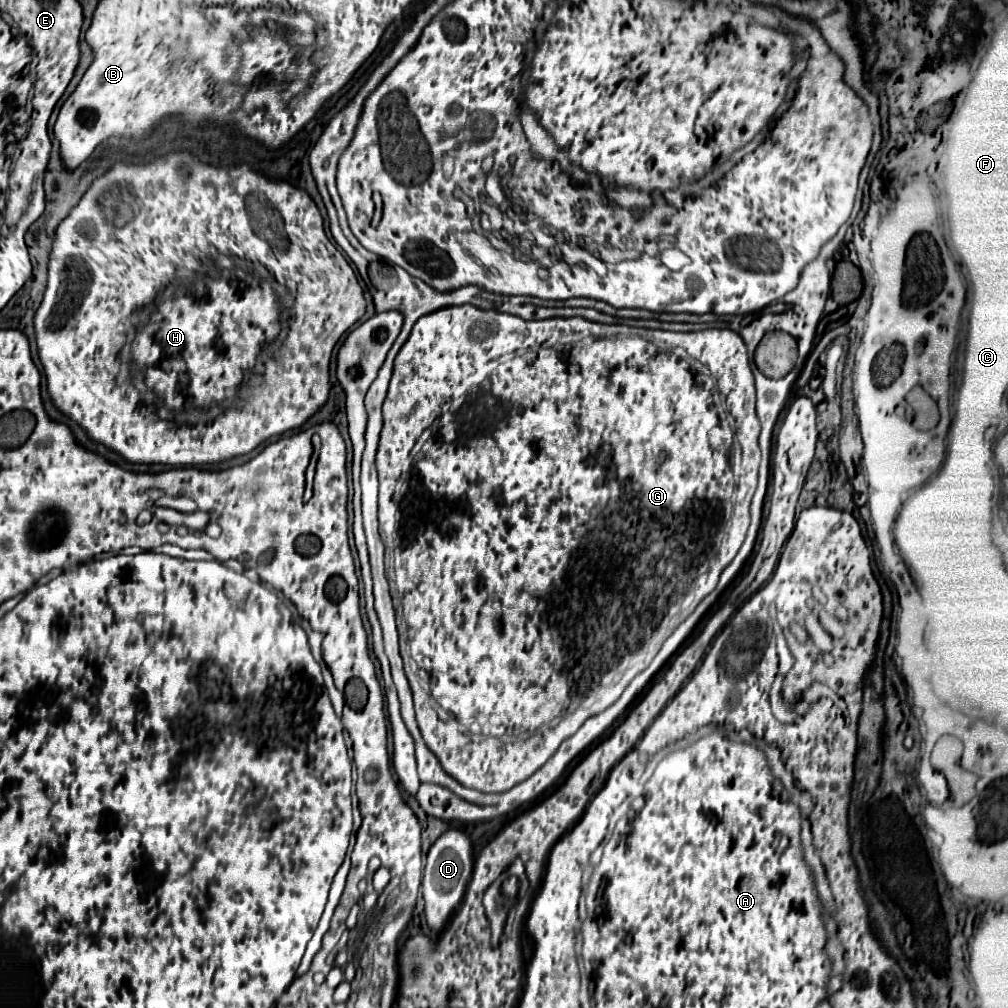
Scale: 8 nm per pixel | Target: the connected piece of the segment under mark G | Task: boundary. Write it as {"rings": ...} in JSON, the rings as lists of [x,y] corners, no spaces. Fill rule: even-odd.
{"rings":[[[457,305],[457,307],[447,307],[447,309],[439,309],[439,311],[435,311],[435,313],[429,313],[429,315],[425,315],[425,317],[421,317],[421,319],[419,319],[419,321],[417,321],[417,323],[415,323],[415,327],[413,327],[413,331],[411,331],[411,335],[409,335],[409,339],[407,339],[407,341],[405,341],[405,345],[403,345],[403,347],[401,347],[401,351],[399,351],[399,355],[397,355],[397,357],[395,357],[395,367],[393,367],[393,377],[391,377],[391,383],[389,383],[389,391],[387,391],[387,399],[385,399],[385,403],[383,403],[383,421],[385,421],[385,423],[383,423],[383,431],[381,431],[381,441],[379,441],[379,449],[377,449],[377,471],[379,471],[379,529],[381,529],[381,539],[383,539],[383,543],[385,543],[385,551],[387,551],[387,553],[385,553],[385,573],[386,573],[386,576],[387,576],[387,579],[388,579],[388,583],[389,583],[389,587],[390,587],[390,594],[391,594],[391,597],[392,597],[392,601],[393,601],[393,605],[394,605],[394,608],[395,608],[395,616],[396,616],[396,625],[397,625],[397,629],[398,629],[398,633],[399,633],[399,650],[400,650],[400,655],[401,655],[401,657],[403,657],[403,663],[405,663],[405,673],[407,673],[407,679],[409,679],[409,683],[411,683],[411,689],[413,689],[413,699],[415,699],[415,713],[417,713],[417,723],[419,723],[419,729],[421,729],[421,735],[423,735],[423,739],[425,739],[425,745],[427,745],[427,747],[429,747],[429,749],[431,749],[431,751],[433,751],[433,755],[435,755],[435,757],[437,757],[437,759],[439,759],[439,763],[441,763],[441,767],[443,767],[443,771],[445,771],[445,773],[447,773],[447,775],[451,775],[451,777],[453,777],[453,779],[455,779],[455,781],[457,781],[457,783],[461,783],[461,785],[463,785],[463,787],[469,787],[469,789],[477,789],[477,791],[481,791],[481,793],[505,793],[505,791],[509,791],[509,789],[511,789],[511,787],[515,787],[515,785],[517,785],[517,783],[521,783],[521,781],[525,781],[525,779],[529,779],[529,777],[531,777],[531,775],[533,775],[533,773],[535,773],[535,771],[537,771],[537,769],[539,769],[539,767],[543,767],[543,765],[545,765],[545,761],[547,761],[547,759],[549,759],[549,757],[551,757],[551,755],[553,755],[553,753],[555,753],[555,751],[557,751],[557,749],[559,749],[559,745],[561,745],[561,743],[563,743],[563,741],[565,741],[565,739],[567,739],[567,737],[571,737],[571,735],[573,735],[573,733],[577,733],[577,729],[579,729],[579,727],[581,727],[581,725],[583,725],[583,723],[585,723],[585,721],[587,721],[587,719],[589,719],[589,717],[593,717],[593,715],[599,715],[599,713],[601,713],[601,711],[605,711],[605,709],[607,709],[607,707],[609,707],[609,705],[613,705],[613,701],[615,701],[615,699],[619,699],[619,697],[621,697],[621,693],[623,693],[623,691],[625,691],[625,687],[627,687],[627,685],[629,685],[629,683],[631,683],[631,679],[633,679],[633,677],[635,677],[635,675],[637,675],[637,673],[641,673],[641,671],[643,671],[643,669],[645,669],[645,667],[647,667],[647,665],[649,665],[649,663],[651,663],[651,659],[653,659],[653,657],[655,657],[655,653],[657,653],[657,651],[659,651],[659,649],[661,649],[661,645],[663,645],[663,641],[665,641],[665,639],[667,639],[667,637],[669,637],[669,635],[671,635],[671,633],[673,633],[673,631],[675,631],[675,629],[677,629],[677,625],[679,625],[679,623],[683,623],[683,621],[685,621],[685,619],[683,619],[683,617],[685,617],[685,615],[687,615],[687,613],[691,613],[691,607],[693,607],[693,605],[697,605],[697,601],[699,601],[699,599],[703,599],[703,597],[705,597],[705,595],[707,595],[707,593],[709,593],[709,591],[711,591],[711,589],[715,589],[715,585],[717,585],[717,581],[719,581],[719,573],[721,573],[721,571],[723,571],[723,569],[725,569],[725,567],[727,567],[727,565],[729,565],[729,561],[731,561],[731,559],[733,559],[733,557],[735,557],[735,553],[737,553],[737,551],[739,551],[739,545],[743,545],[743,539],[745,539],[745,531],[747,531],[747,527],[749,527],[749,503],[751,503],[751,497],[753,497],[753,493],[755,493],[755,487],[757,487],[757,483],[758,483],[758,478],[757,478],[757,469],[759,469],[759,461],[761,461],[761,451],[759,451],[759,443],[757,443],[757,439],[759,439],[759,431],[761,431],[761,425],[759,425],[759,419],[757,419],[757,415],[756,415],[756,409],[755,409],[755,404],[756,404],[756,390],[755,390],[755,383],[754,383],[754,376],[753,376],[753,373],[752,373],[752,370],[751,370],[751,367],[749,367],[749,356],[748,356],[748,353],[747,353],[747,347],[746,347],[746,345],[743,345],[743,339],[741,339],[741,337],[739,337],[739,333],[735,333],[735,331],[731,331],[731,329],[720,329],[720,328],[714,328],[714,327],[712,327],[712,328],[707,328],[707,329],[705,329],[705,331],[695,331],[695,333],[671,333],[671,331],[653,331],[653,329],[635,329],[635,327],[627,327],[627,325],[603,325],[603,323],[593,323],[593,321],[587,321],[587,319],[583,319],[583,317],[573,317],[573,319],[547,319],[547,321],[523,321],[523,319],[519,319],[519,317],[515,317],[515,315],[509,315],[509,313],[499,313],[499,311],[481,311],[481,309],[477,309],[477,307],[473,307],[473,305]],[[450,401],[453,401],[453,403],[451,403],[451,409],[449,409],[449,411],[447,411],[447,413],[445,413],[445,415],[443,415],[443,413],[442,413],[442,411],[441,411],[441,415],[439,415],[439,409],[441,409],[441,407],[443,407],[443,405],[445,405],[445,403],[448,403],[448,402],[450,402]],[[395,511],[397,511],[397,513],[398,513],[398,514],[397,514],[397,517],[398,517],[398,518],[397,518],[397,531],[399,531],[399,545],[397,545],[397,547],[395,547],[395,548],[394,548],[394,550],[393,550],[393,556],[392,556],[392,557],[393,557],[393,563],[394,563],[394,570],[393,570],[393,569],[391,569],[391,549],[393,549],[393,539],[391,539],[391,535],[393,535],[393,521],[395,521]],[[441,711],[447,711],[447,719],[445,719],[445,717],[441,717]]]}

